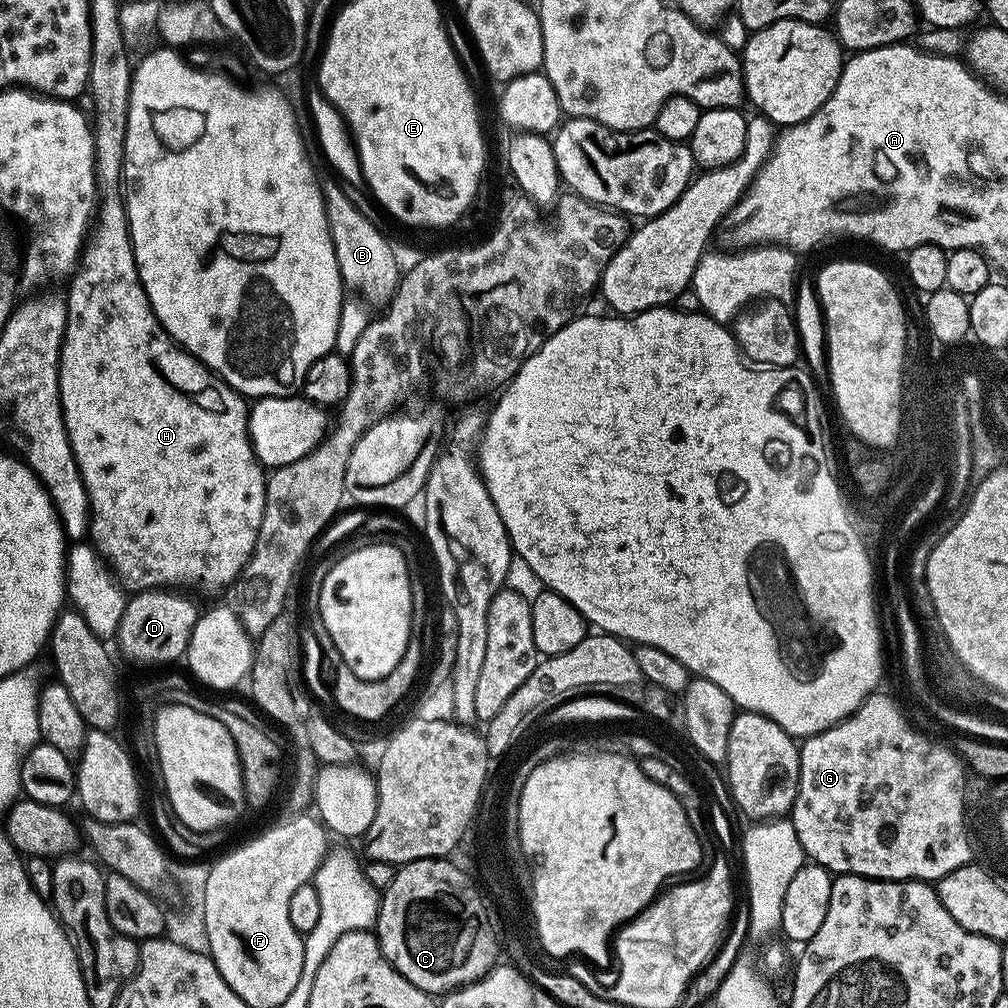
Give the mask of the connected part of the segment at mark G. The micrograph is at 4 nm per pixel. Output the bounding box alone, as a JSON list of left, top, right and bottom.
[790,694,968,882]

